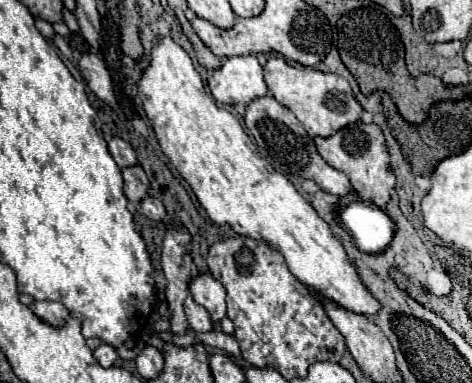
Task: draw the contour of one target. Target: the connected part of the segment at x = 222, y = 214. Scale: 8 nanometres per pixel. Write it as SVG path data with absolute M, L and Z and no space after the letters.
M157 36L157 44L155 48L151 48L149 54L149 66L139 76L137 94L143 102L145 114L153 126L163 154L191 186L199 204L205 208L213 222L229 224L237 234L265 242L271 250L279 252L285 258L291 274L301 284L313 288L319 294L327 294L327 298L339 302L339 306L347 306L347 310L355 310L367 316L379 310L379 302L363 286L359 274L355 272L343 250L343 244L331 234L327 222L319 218L315 208L295 190L295 186L283 174L275 172L273 166L257 154L257 148L245 134L241 122L231 112L221 110L215 104L213 96L205 92L203 80L197 74L191 56L173 38Z

